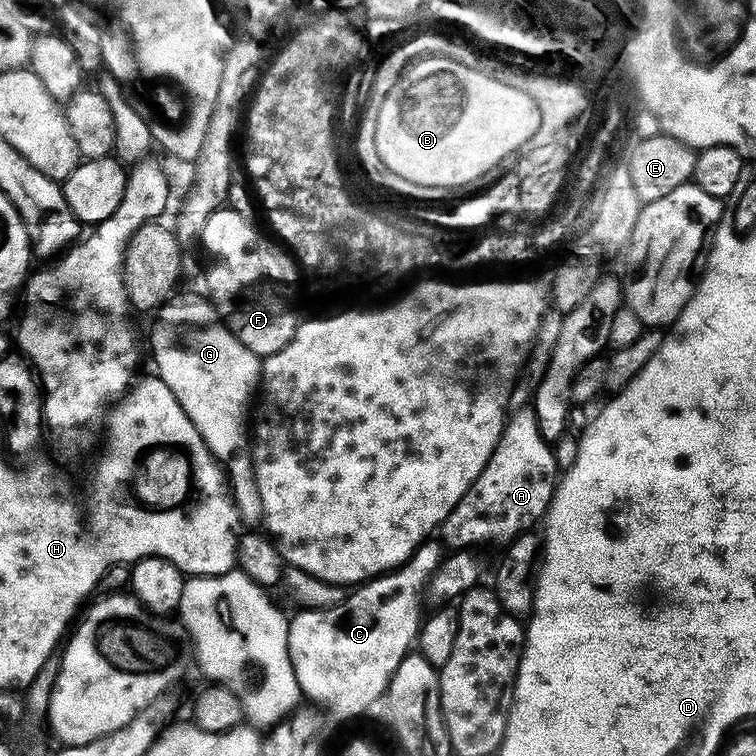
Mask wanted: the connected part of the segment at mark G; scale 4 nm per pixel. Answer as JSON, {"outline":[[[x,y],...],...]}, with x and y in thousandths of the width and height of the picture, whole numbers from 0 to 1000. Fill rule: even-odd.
{"outline":[[[274,396],[270,397],[243,397],[239,402],[234,399],[224,399],[210,409],[209,419],[212,425],[201,434],[201,471],[206,475],[205,491],[209,493],[213,503],[220,505],[220,511],[225,511],[225,516],[230,521],[230,526],[235,526],[235,537],[241,537],[241,542],[246,542],[246,553],[251,553],[251,558],[257,558],[257,563],[262,569],[262,574],[270,582],[270,589],[280,597],[282,603],[299,620],[300,639],[304,642],[306,655],[310,657],[310,665],[313,677],[317,679],[321,692],[328,696],[339,696],[345,692],[347,679],[344,676],[344,655],[339,643],[339,634],[335,630],[333,604],[331,602],[331,540],[328,545],[328,533],[335,533],[336,525],[341,519],[341,509],[347,503],[347,476],[335,468],[325,458],[320,458],[320,452],[315,452],[315,447],[296,427],[290,413]]]}

